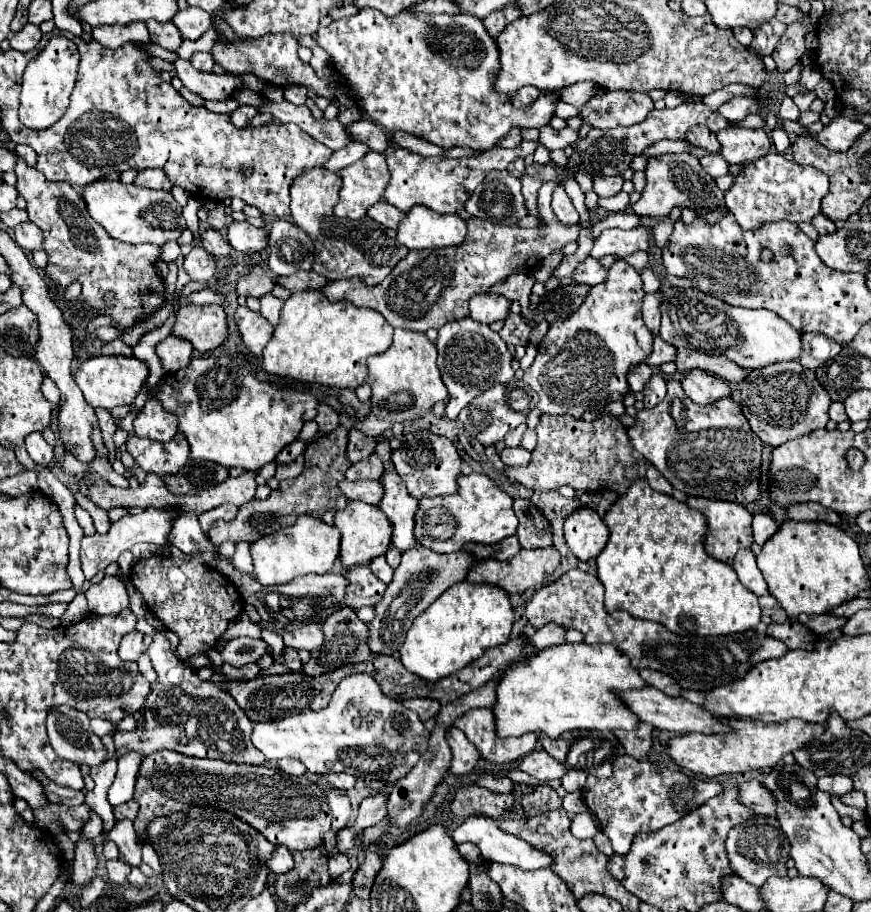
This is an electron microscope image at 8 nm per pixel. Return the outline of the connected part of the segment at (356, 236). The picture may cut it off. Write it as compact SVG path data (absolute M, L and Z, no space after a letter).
M322 167L306 171L292 183L294 187L290 187L292 221L314 241L314 271L318 275L326 275L328 281L360 277L368 287L376 287L390 275L396 263L406 257L408 249L398 243L394 229L382 227L368 215L358 221L334 217L340 183L336 173L322 171Z

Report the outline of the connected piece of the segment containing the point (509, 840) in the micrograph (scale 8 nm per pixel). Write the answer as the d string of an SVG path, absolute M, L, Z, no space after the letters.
M468 817L460 827L456 827L452 831L452 839L456 845L460 843L476 843L482 851L482 857L490 859L490 861L496 861L496 863L506 863L506 865L514 865L514 867L520 867L524 871L530 871L530 869L540 869L540 867L552 867L554 859L550 855L546 855L546 851L538 851L534 847L530 847L526 841L518 839L516 835L512 833L506 833L502 831L496 821L488 819L488 817Z

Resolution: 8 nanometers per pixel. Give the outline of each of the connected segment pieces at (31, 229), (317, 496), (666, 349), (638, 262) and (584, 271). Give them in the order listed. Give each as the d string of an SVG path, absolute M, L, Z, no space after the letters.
M22 223L14 229L14 241L28 253L42 251L42 231L34 223Z
M344 425L336 427L332 433L320 437L318 441L312 441L312 445L306 447L306 463L302 475L294 477L292 481L290 479L280 481L278 489L274 489L270 497L252 499L250 503L242 505L234 521L230 523L218 521L216 527L210 529L208 533L212 543L216 547L220 547L226 541L254 543L278 527L294 525L300 515L310 515L320 519L326 511L340 511L342 507L346 507L348 499L342 495L342 491L338 491L338 481L344 479L346 469L352 465L346 459L346 443L348 443L348 429Z
M654 337L654 349L652 349L650 357L646 359L646 365L658 367L666 361L674 361L674 355L676 355L676 347L666 343L662 337Z
M636 251L630 257L626 257L624 261L628 261L636 271L642 271L648 265L648 253L646 251Z
M588 257L574 269L572 279L576 285L598 285L606 279L606 269L596 259Z

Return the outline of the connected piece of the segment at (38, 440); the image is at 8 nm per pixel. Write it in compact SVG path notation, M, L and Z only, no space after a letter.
M30 433L26 437L26 449L28 449L28 455L34 459L34 463L38 463L42 467L46 467L54 457L52 447L44 441L44 437L40 433Z

